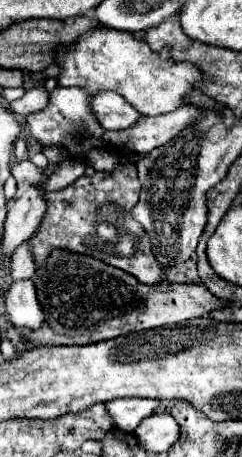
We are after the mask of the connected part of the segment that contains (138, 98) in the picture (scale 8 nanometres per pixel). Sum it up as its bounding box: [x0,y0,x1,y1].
[58,27,204,115]

